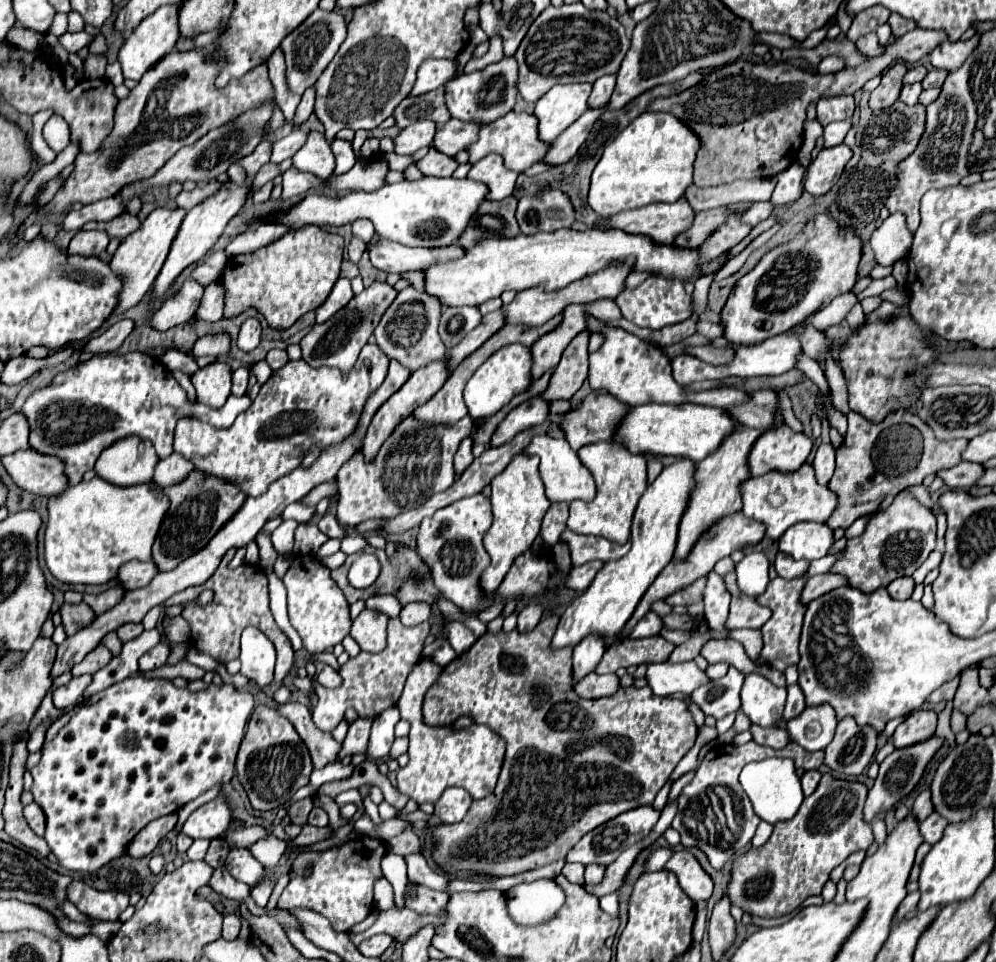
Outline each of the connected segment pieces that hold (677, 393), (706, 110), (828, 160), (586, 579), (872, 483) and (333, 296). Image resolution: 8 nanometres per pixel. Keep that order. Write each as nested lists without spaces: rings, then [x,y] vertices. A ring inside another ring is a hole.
[[[590,318],[588,328],[594,332],[606,334],[606,342],[590,354],[590,368],[588,368],[588,382],[592,390],[606,390],[620,402],[626,402],[630,406],[638,406],[642,402],[648,402],[654,398],[654,402],[666,402],[666,404],[682,404],[682,402],[692,402],[692,404],[708,404],[708,406],[718,406],[718,408],[728,408],[728,406],[738,406],[740,400],[748,400],[744,392],[736,388],[720,388],[720,390],[708,390],[708,392],[688,392],[682,386],[678,386],[672,378],[672,366],[666,354],[644,340],[640,340],[634,334],[628,334],[622,328],[604,328],[600,320]]]
[[[916,28],[888,44],[882,56],[870,58],[854,68],[844,68],[836,74],[810,74],[786,62],[754,64],[736,60],[708,72],[698,86],[668,98],[656,98],[646,110],[670,112],[700,138],[700,150],[694,160],[696,186],[720,186],[740,178],[770,178],[796,162],[796,154],[804,140],[802,124],[810,102],[816,102],[824,96],[854,94],[870,78],[880,76],[886,66],[896,62],[896,58],[904,62],[916,62],[926,56],[932,46],[938,46],[938,42],[946,38],[948,36],[942,32]],[[760,120],[770,120],[774,124],[774,136],[766,142],[758,140],[754,132]]]
[[[846,144],[820,150],[808,166],[808,178],[804,190],[812,196],[824,196],[844,172],[844,166],[852,158],[852,150]]]
[[[598,560],[596,562],[586,562],[582,566],[574,566],[570,570],[570,578],[566,582],[566,588],[574,590],[574,592],[584,592],[590,586],[590,582],[594,580],[594,576],[600,568],[602,568],[602,562],[598,562]]]
[[[898,410],[890,414],[880,424],[866,422],[860,414],[850,412],[848,414],[848,434],[838,450],[838,464],[836,472],[828,484],[828,488],[836,494],[838,506],[832,512],[832,516],[826,520],[826,526],[830,530],[836,528],[848,528],[854,520],[872,514],[878,510],[884,496],[898,492],[920,484],[928,474],[936,474],[942,468],[956,466],[962,458],[962,450],[966,448],[968,440],[936,440],[934,432],[926,422],[922,422],[916,414]],[[902,426],[912,426],[922,436],[922,448],[916,452],[910,452],[910,440],[904,440]]]
[[[340,278],[340,280],[334,284],[334,288],[332,288],[328,300],[324,302],[324,306],[316,310],[316,324],[322,324],[322,322],[326,322],[328,318],[332,318],[340,308],[344,308],[344,306],[352,300],[352,296],[354,296],[354,294],[352,294],[352,288],[350,288],[350,280]]]

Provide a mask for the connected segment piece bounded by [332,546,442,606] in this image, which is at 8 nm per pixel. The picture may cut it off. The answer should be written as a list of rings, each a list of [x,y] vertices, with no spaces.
[[[368,546],[366,552],[368,552],[368,554],[376,554],[378,560],[382,562],[382,574],[378,576],[378,580],[376,580],[372,586],[368,586],[368,588],[364,588],[364,590],[356,590],[356,588],[350,586],[346,574],[348,574],[348,568],[350,568],[350,564],[352,564],[352,556],[348,556],[346,562],[344,562],[338,570],[332,572],[332,578],[334,578],[334,582],[342,588],[342,592],[344,592],[344,596],[346,596],[348,604],[354,604],[356,600],[368,600],[370,596],[392,594],[392,596],[398,598],[398,602],[400,602],[402,606],[412,604],[412,602],[426,602],[426,604],[434,606],[436,600],[442,596],[442,594],[436,590],[436,586],[434,586],[430,568],[426,566],[426,562],[424,562],[422,558],[418,558],[418,554],[416,554],[412,548],[408,548],[408,546],[398,548],[392,558],[388,558],[388,556],[384,554],[384,550],[376,550],[376,548],[372,548],[372,546]]]

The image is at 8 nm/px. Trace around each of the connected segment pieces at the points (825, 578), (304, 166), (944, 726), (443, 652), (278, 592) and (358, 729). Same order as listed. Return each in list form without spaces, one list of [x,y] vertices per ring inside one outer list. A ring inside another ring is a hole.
[[[826,572],[826,574],[818,574],[818,576],[812,576],[812,578],[808,578],[808,582],[806,582],[806,586],[804,586],[804,590],[802,590],[802,604],[804,606],[808,606],[812,600],[816,600],[816,598],[820,598],[822,594],[828,594],[830,590],[834,590],[834,588],[840,588],[840,586],[844,586],[846,584],[846,578],[842,578],[840,574],[830,574],[830,572]]]
[[[320,132],[310,134],[310,138],[302,146],[302,150],[298,150],[298,154],[294,154],[292,162],[298,170],[310,172],[320,180],[328,180],[336,168],[334,154],[332,154],[324,134],[320,134]]]
[[[948,701],[945,708],[938,714],[938,722],[935,734],[938,737],[944,738],[947,744],[951,747],[956,745],[955,735],[951,730],[950,718],[953,710],[953,702]]]
[[[444,640],[444,642],[442,642],[442,646],[440,646],[440,648],[436,648],[436,650],[434,650],[434,654],[432,654],[432,662],[434,662],[434,664],[438,664],[440,668],[448,666],[454,658],[456,658],[456,652],[452,650],[452,646],[450,646],[450,642],[448,642],[448,640]]]
[[[274,572],[268,576],[268,588],[270,588],[270,610],[274,614],[276,624],[280,626],[280,630],[290,638],[294,652],[302,650],[302,642],[298,632],[292,628],[292,624],[288,622],[288,614],[286,614],[286,586],[282,582],[282,578],[278,578]]]
[[[358,718],[350,726],[348,736],[346,736],[346,740],[342,744],[342,750],[340,750],[340,758],[344,758],[346,754],[366,754],[370,726],[372,726],[370,718]]]

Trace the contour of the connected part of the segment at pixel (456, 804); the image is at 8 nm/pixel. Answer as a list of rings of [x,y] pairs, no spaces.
[[[446,788],[446,792],[442,792],[442,796],[434,804],[434,814],[444,824],[454,824],[466,816],[470,802],[470,794],[466,794],[462,788]]]

